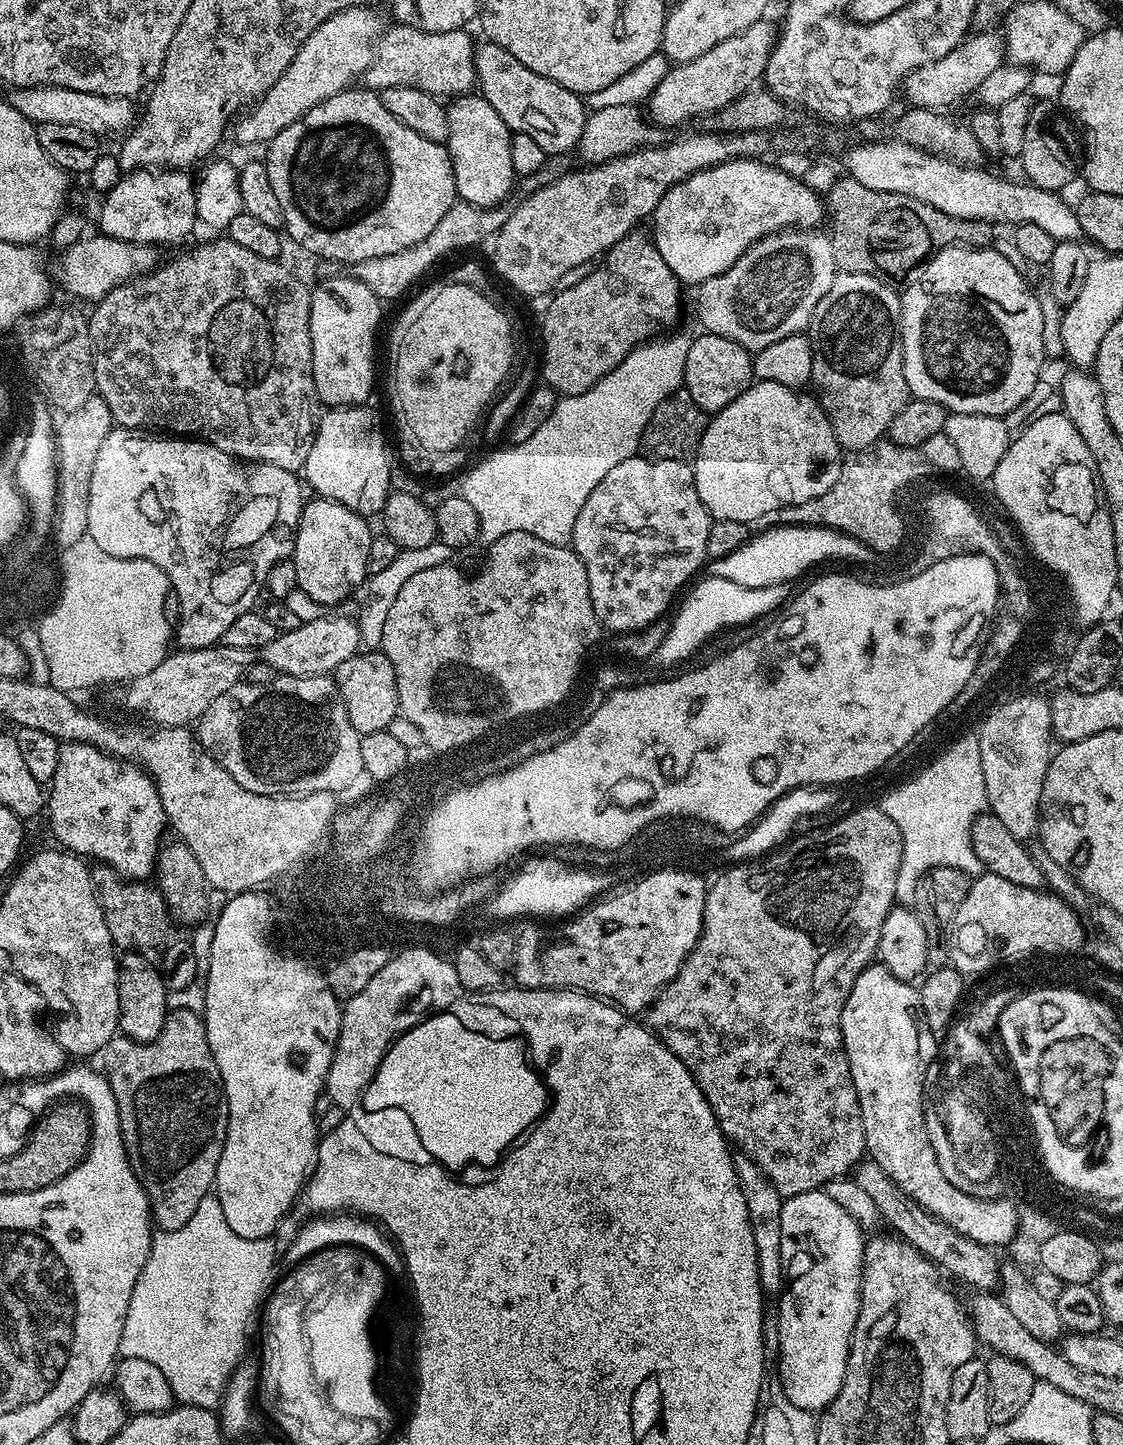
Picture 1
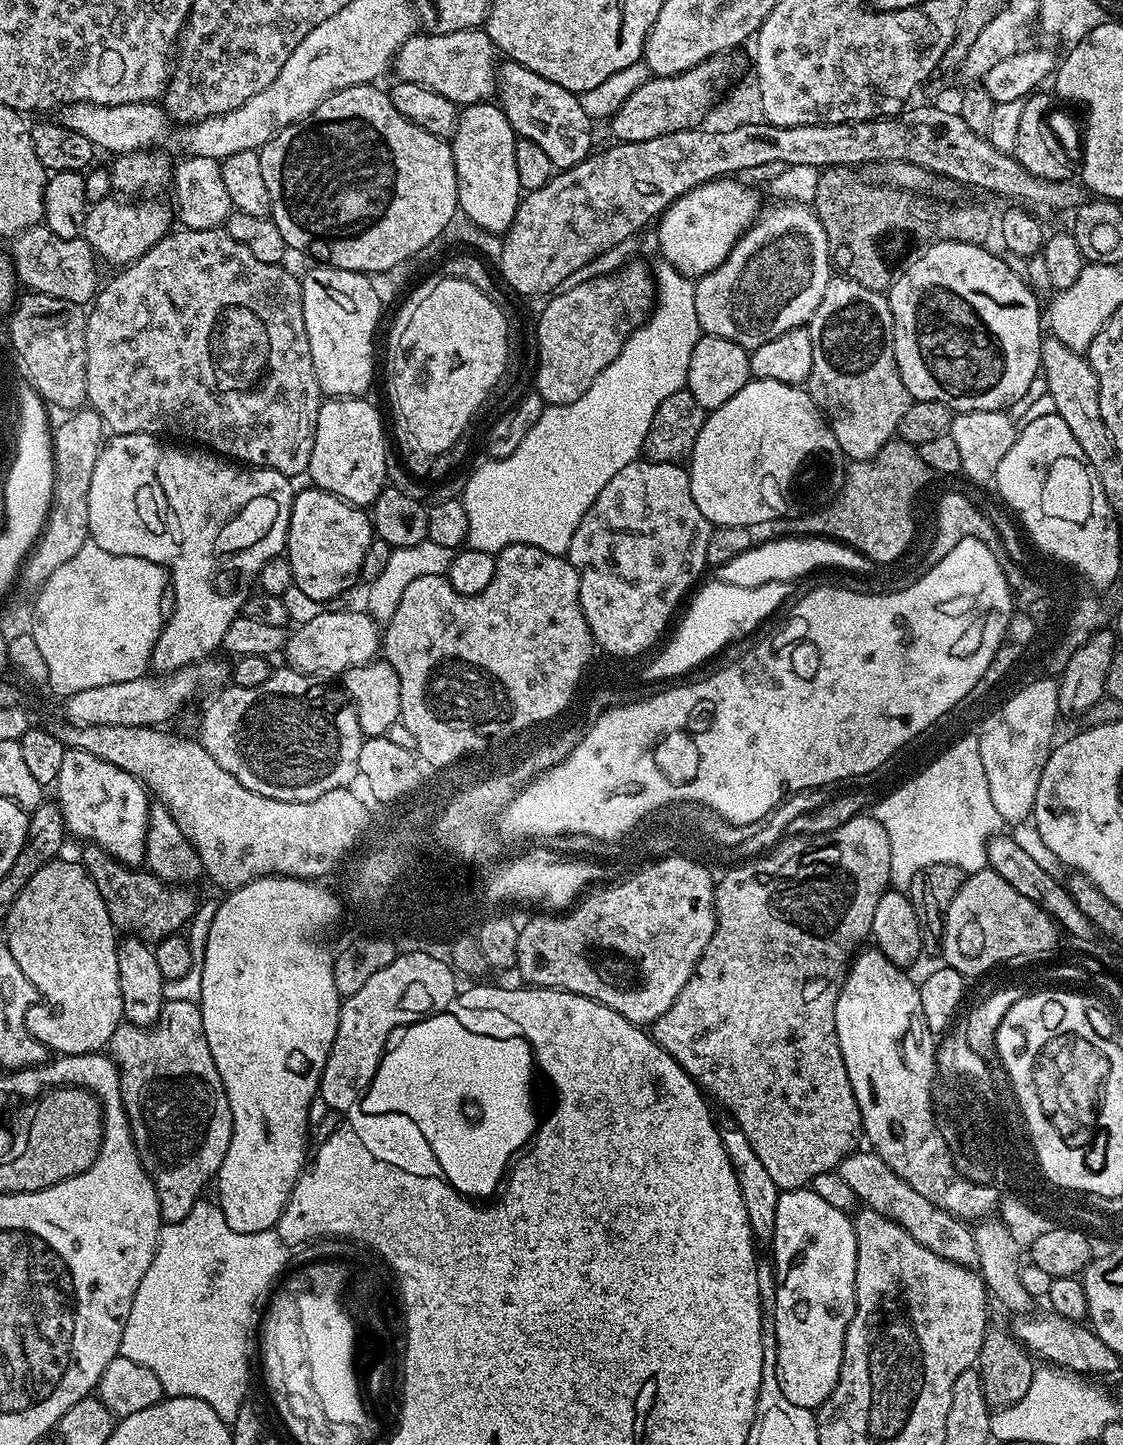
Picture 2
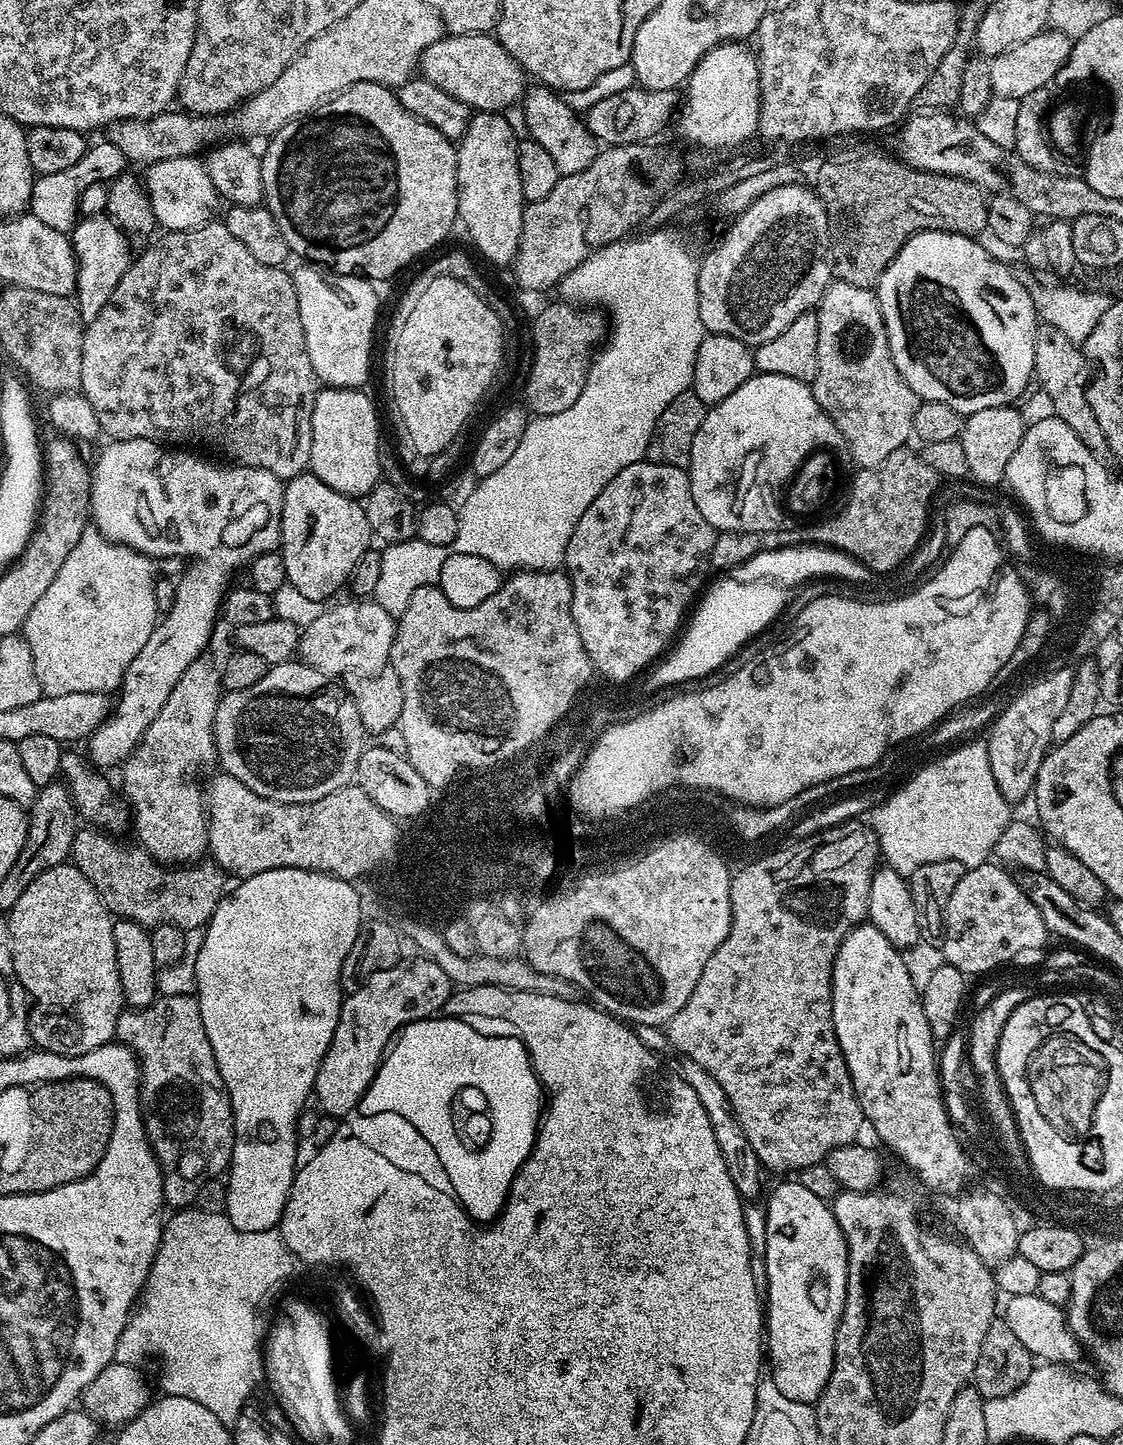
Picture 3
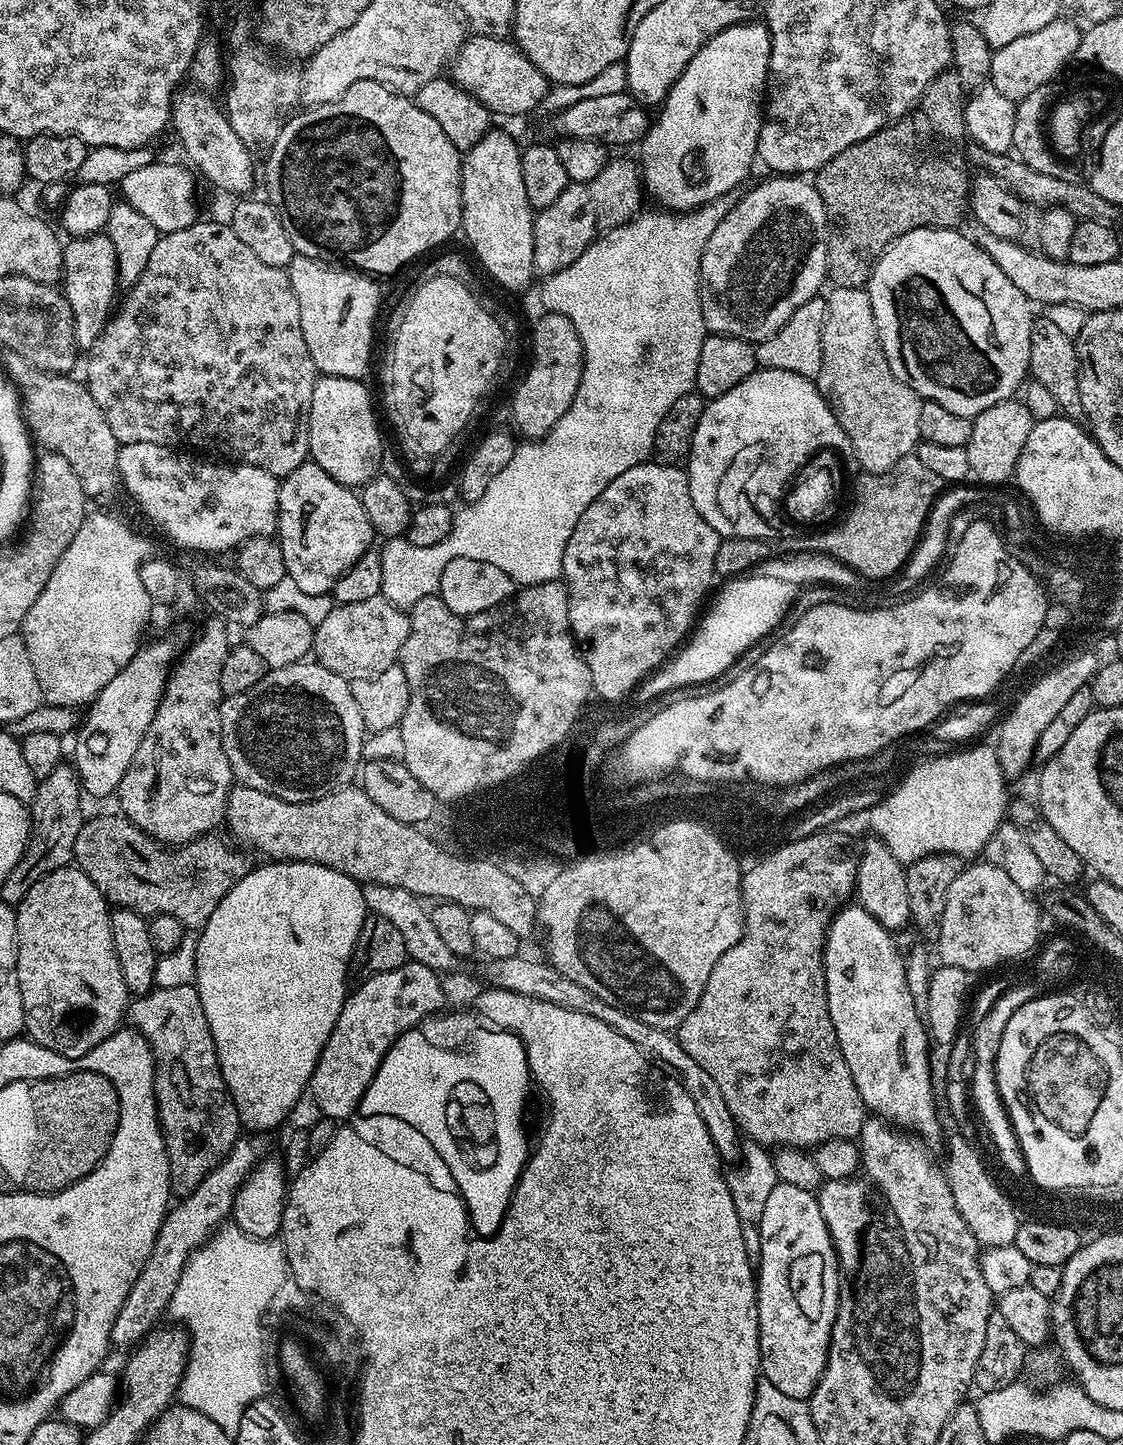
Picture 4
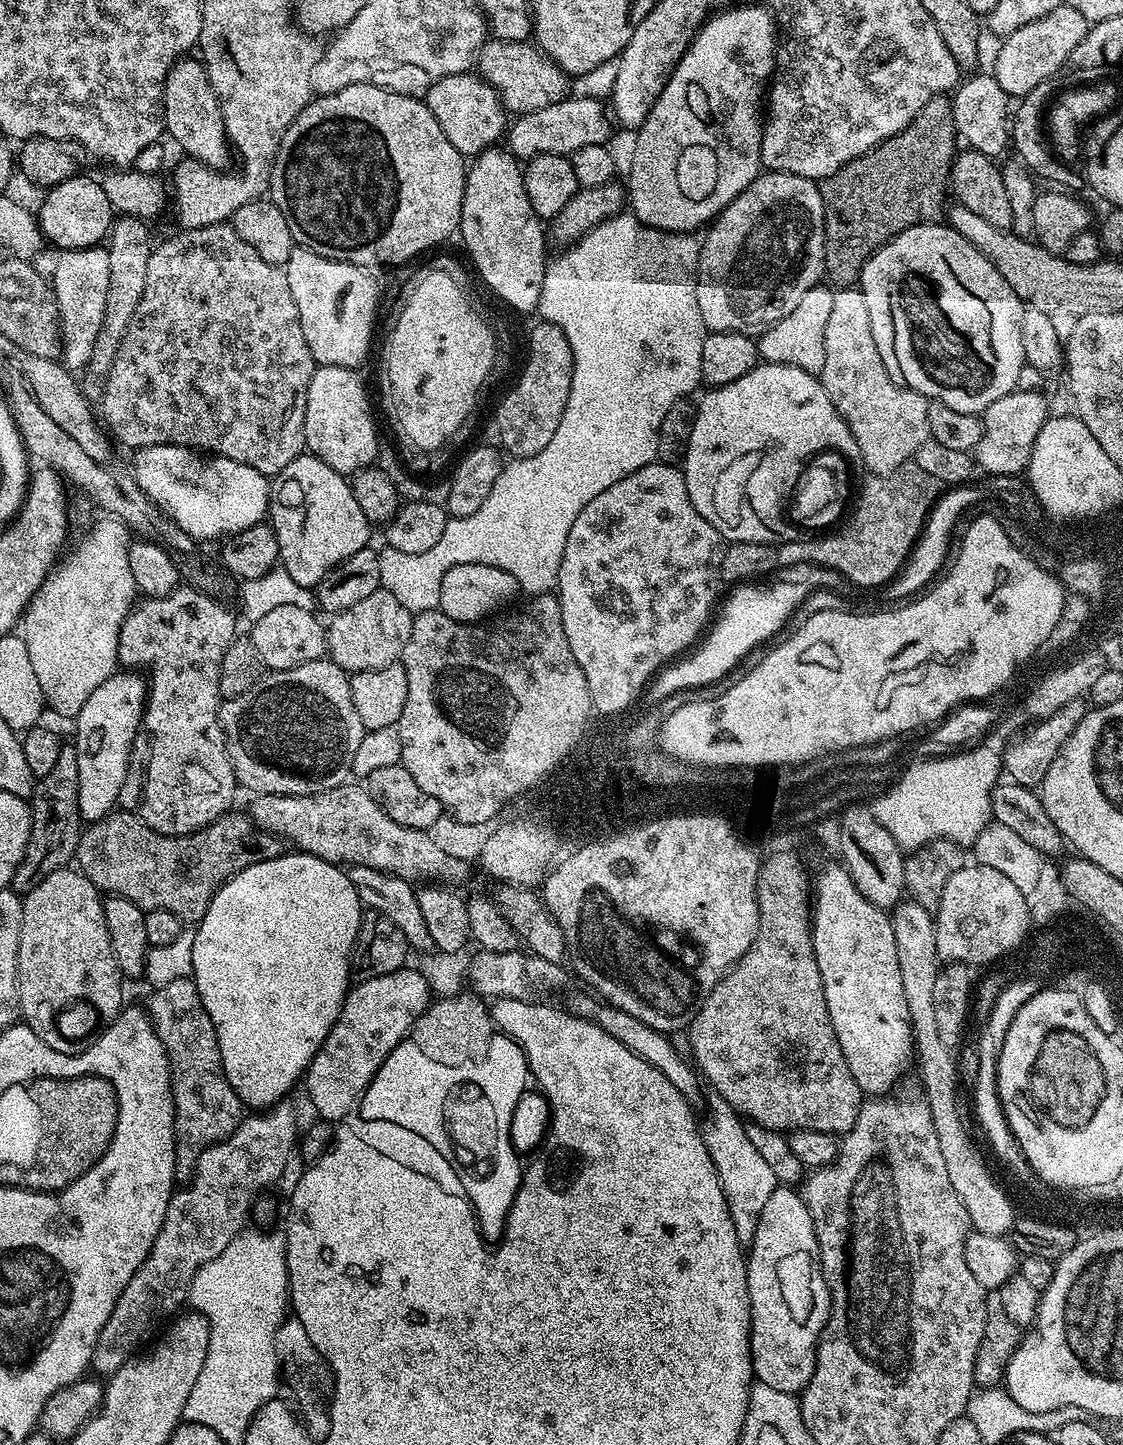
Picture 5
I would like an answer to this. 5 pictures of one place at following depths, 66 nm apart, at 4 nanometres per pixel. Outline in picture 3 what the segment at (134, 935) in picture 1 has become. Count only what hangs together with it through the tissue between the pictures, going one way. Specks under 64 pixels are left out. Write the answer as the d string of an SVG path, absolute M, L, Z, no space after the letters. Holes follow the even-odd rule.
M95 826L77 827L70 857L71 863L75 864L78 870L82 870L82 874L86 874L86 878L90 878L90 882L98 890L102 902L113 917L133 920L149 930L163 924L178 926L185 930L204 928L226 895L224 869L219 868L215 862L197 862L191 866L159 864L145 848L139 847L135 843L127 844L126 841L120 839L124 838Z

